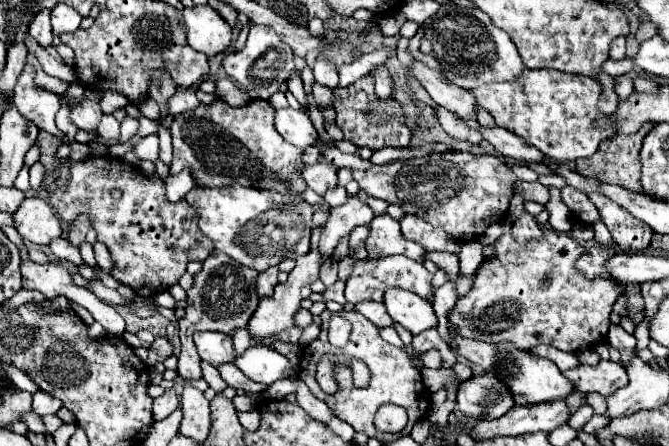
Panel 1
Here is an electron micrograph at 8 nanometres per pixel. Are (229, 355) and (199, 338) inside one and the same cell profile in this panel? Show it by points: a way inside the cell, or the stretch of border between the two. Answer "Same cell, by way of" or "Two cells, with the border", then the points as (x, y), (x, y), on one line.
Same cell, by way of (214, 348)

